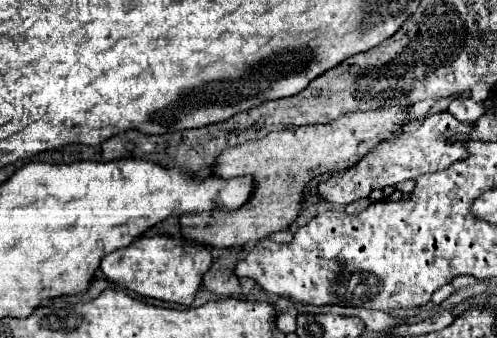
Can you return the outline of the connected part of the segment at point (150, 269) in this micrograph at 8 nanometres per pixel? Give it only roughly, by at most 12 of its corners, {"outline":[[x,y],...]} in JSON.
{"outline":[[145,235],[105,255],[109,281],[189,307],[213,257]]}

